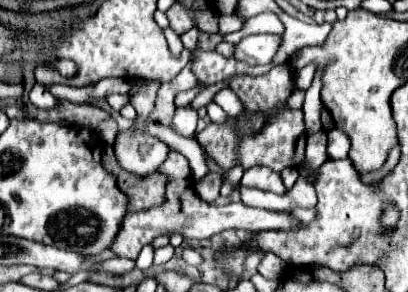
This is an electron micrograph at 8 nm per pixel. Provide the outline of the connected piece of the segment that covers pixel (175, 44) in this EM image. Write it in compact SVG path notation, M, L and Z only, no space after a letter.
M170 28L163 29L170 51L174 56L178 56L184 49L180 37Z

